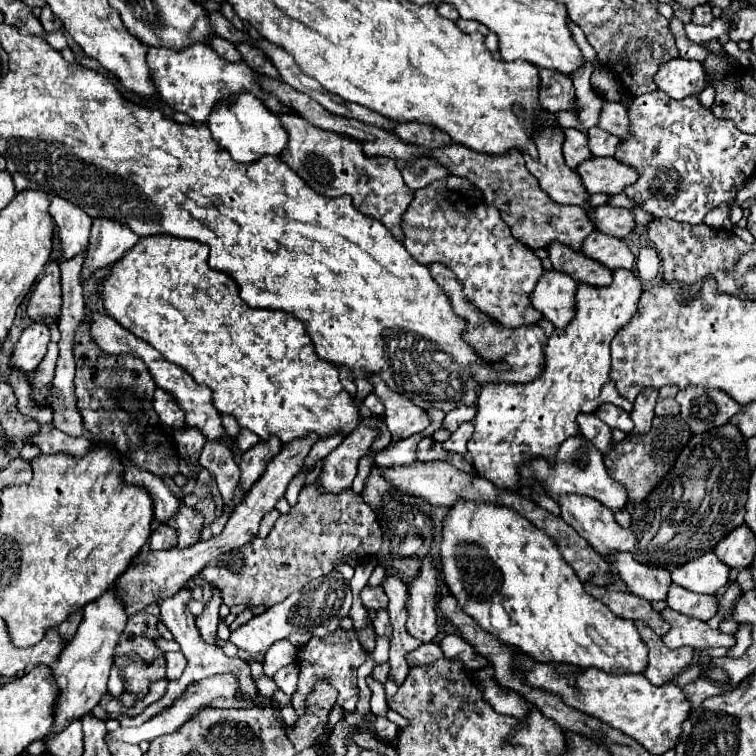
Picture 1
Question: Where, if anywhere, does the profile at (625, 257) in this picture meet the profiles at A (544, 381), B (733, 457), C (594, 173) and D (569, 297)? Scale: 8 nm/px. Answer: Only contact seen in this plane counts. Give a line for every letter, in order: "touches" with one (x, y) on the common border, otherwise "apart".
A: touches (624, 268)
B: apart
C: apart
D: apart

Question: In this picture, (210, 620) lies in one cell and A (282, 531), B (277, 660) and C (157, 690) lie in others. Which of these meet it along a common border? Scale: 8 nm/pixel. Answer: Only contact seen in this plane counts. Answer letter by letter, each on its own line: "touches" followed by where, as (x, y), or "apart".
A: touches (220, 594)
B: apart
C: apart

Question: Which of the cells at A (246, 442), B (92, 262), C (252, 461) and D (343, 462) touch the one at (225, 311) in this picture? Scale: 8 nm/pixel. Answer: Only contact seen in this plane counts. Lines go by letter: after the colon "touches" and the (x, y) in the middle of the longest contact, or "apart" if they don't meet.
A: touches (252, 432)
B: touches (132, 247)
C: touches (273, 436)
D: touches (354, 429)

